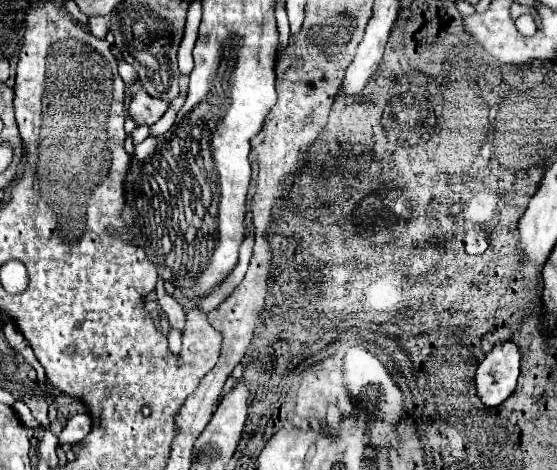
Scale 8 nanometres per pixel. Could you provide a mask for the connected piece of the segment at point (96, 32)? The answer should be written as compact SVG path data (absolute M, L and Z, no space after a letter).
M91 17L88 19L88 27L92 35L105 39L109 31L108 17Z

